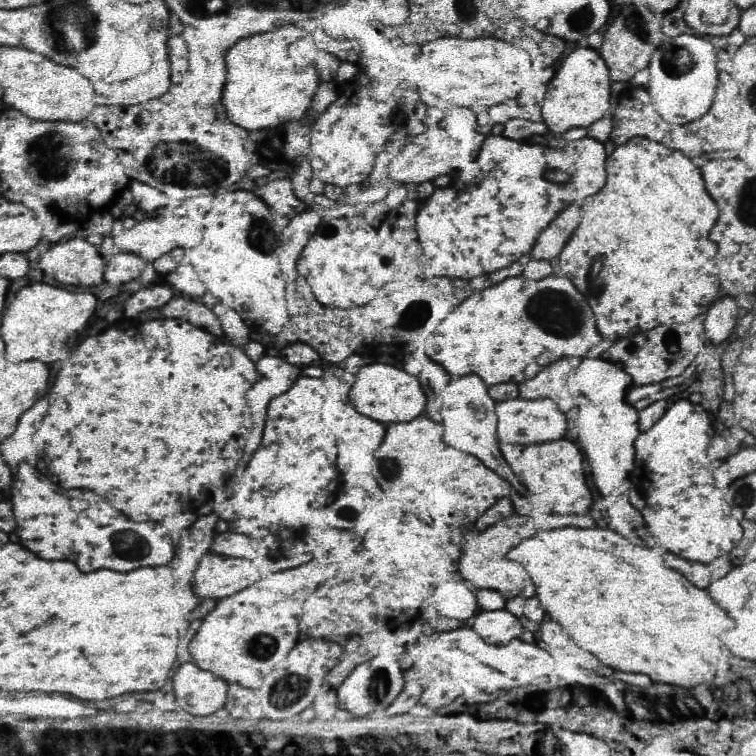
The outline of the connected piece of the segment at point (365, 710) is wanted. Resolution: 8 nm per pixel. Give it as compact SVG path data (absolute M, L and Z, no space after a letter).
M378 655L372 661L360 663L338 687L340 707L356 717L368 715L370 711L374 711L378 707L388 707L398 697L398 693L402 691L402 687L406 683L404 671L400 671L400 663L402 663L402 657L390 657L390 655L388 657Z

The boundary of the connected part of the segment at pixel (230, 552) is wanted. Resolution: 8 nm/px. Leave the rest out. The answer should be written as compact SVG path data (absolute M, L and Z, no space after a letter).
M224 531L218 533L212 545L212 551L218 555L226 555L226 557L242 557L242 559L256 559L258 555L258 547L256 543L238 531Z

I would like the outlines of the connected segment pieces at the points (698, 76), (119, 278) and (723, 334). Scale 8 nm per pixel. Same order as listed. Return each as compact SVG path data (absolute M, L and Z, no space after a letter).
M680 35L656 49L648 65L650 95L664 121L674 125L690 123L708 113L718 87L718 59L714 45L702 35Z
M116 253L108 259L108 267L106 267L106 281L112 285L120 285L120 283L128 283L134 281L142 275L144 267L148 263L144 259L140 259L140 255L132 255L132 253Z
M724 295L720 299L716 299L710 309L706 311L706 335L708 339L718 345L718 343L724 343L726 339L730 339L730 335L734 333L734 327L738 323L738 315L740 315L740 307L738 303Z

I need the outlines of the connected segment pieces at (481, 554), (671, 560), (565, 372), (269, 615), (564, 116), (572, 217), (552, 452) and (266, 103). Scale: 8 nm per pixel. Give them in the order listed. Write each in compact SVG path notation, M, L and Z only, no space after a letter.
M514 513L512 517L508 519L502 519L498 521L496 525L484 529L484 531L478 531L478 529L468 529L464 533L464 539L462 539L462 559L458 561L458 573L470 581L474 587L478 589L496 589L500 591L506 599L512 599L516 595L522 595L522 589L524 589L524 581L526 581L526 571L524 567L520 567L520 563L508 559L508 551L512 547L516 547L522 539L526 537L532 537L536 535L536 527L532 523L530 517L524 517L524 515L518 515Z
M666 553L666 555L664 555L664 561L666 561L668 567L680 571L690 583L694 583L694 585L700 587L700 589L706 589L708 583L712 581L712 577L710 577L710 567L704 565L704 563L692 563L692 561L682 559L682 557L678 557L678 555L672 555L672 553Z
M558 359L558 361L550 363L536 377L526 379L524 383L520 383L522 397L524 399L548 397L560 407L560 411L568 413L574 407L572 397L568 393L568 375L570 375L570 371L572 371L572 365L568 363L568 359Z
M312 559L304 565L280 573L270 573L240 593L220 599L206 615L202 627L190 643L194 663L200 669L212 671L226 683L238 683L248 689L260 687L262 679L298 643L306 597L310 591L332 579L336 571L338 563Z
M578 47L560 65L552 81L548 83L546 99L542 101L542 117L548 129L558 135L572 127L590 127L602 119L612 105L612 79L610 71L596 49Z
M564 207L564 211L560 211L560 215L556 215L556 219L540 233L532 255L536 259L554 259L572 237L572 231L576 231L576 223L580 223L580 207Z
M562 437L548 443L534 443L520 447L516 443L500 445L504 459L510 463L512 471L524 481L528 491L536 497L544 497L554 505L554 511L560 515L578 515L584 513L592 501L592 495L584 479L584 457L576 443Z
M284 25L280 29L250 35L240 39L226 55L226 67L228 67L228 83L224 87L222 103L226 105L226 115L240 127L256 131L266 127L276 127L288 121L302 119L312 103L314 91L320 85L318 69L314 63L314 51L310 35L300 25Z

